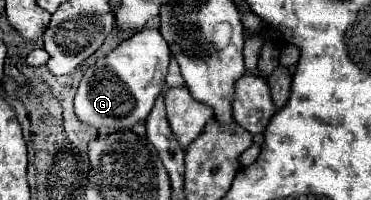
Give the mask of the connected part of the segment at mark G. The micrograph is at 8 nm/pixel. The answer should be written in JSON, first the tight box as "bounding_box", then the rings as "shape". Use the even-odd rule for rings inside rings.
{"bounding_box":[75,29,169,131],"shape":[[[143,29],[131,39],[117,45],[107,57],[91,65],[79,83],[75,95],[75,115],[81,123],[93,129],[125,131],[145,121],[165,87],[169,67],[169,47],[157,29]]]}

